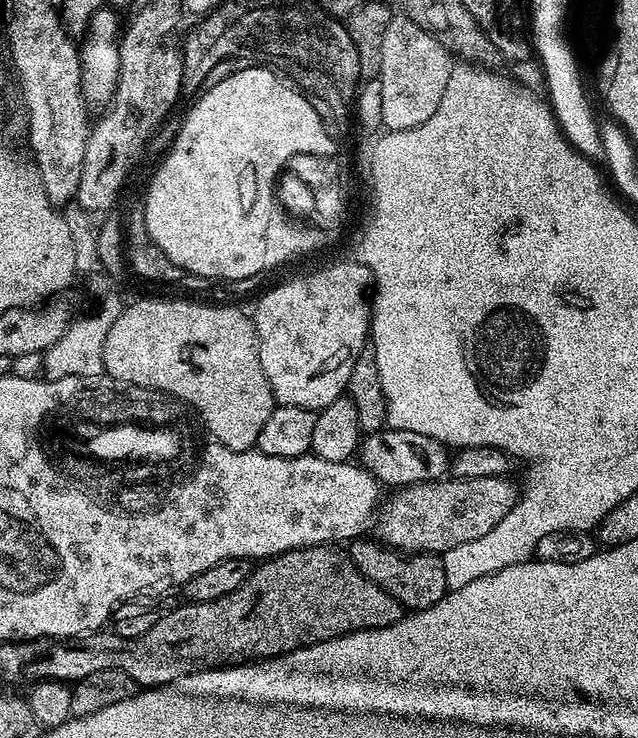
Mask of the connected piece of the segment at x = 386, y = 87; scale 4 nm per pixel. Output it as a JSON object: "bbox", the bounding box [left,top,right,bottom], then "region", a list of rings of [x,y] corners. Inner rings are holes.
{"bbox":[378,15,455,131],"region":[[[393,15],[382,38],[382,66],[378,79],[382,86],[382,125],[387,131],[413,129],[430,118],[442,100],[442,93],[455,68],[452,54],[436,37],[408,16]]]}

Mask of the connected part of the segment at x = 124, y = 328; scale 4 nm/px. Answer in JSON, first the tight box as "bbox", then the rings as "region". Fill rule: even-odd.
{"bbox":[104,300,277,452],"region":[[[136,300],[132,305],[125,307],[118,314],[114,326],[110,326],[110,334],[106,334],[106,350],[104,351],[105,373],[117,384],[137,384],[140,388],[153,388],[157,392],[165,392],[175,396],[178,400],[188,405],[202,421],[207,433],[217,443],[230,450],[246,452],[256,448],[258,434],[262,434],[262,426],[266,426],[266,418],[270,418],[273,408],[277,407],[276,399],[272,396],[270,382],[266,382],[266,374],[262,374],[260,361],[260,347],[256,337],[256,325],[253,317],[248,316],[240,308],[227,308],[224,304],[195,304],[192,300]]]}

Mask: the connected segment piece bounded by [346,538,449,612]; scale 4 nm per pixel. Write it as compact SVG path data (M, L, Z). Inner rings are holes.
M357 538L347 545L346 555L352 565L370 582L382 586L390 598L394 598L405 609L417 612L434 606L449 591L446 586L444 561L430 552L401 552L372 538Z

